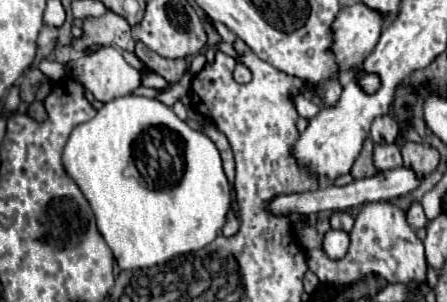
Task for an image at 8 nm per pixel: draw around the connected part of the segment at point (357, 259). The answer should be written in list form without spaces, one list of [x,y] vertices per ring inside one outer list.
[[[370,202],[362,208],[350,232],[348,252],[342,260],[330,260],[324,250],[310,250],[308,268],[320,278],[320,282],[330,282],[330,284],[352,284],[372,272],[380,274],[390,284],[426,280],[424,246],[418,240],[416,232],[408,226],[406,214],[390,202]]]

